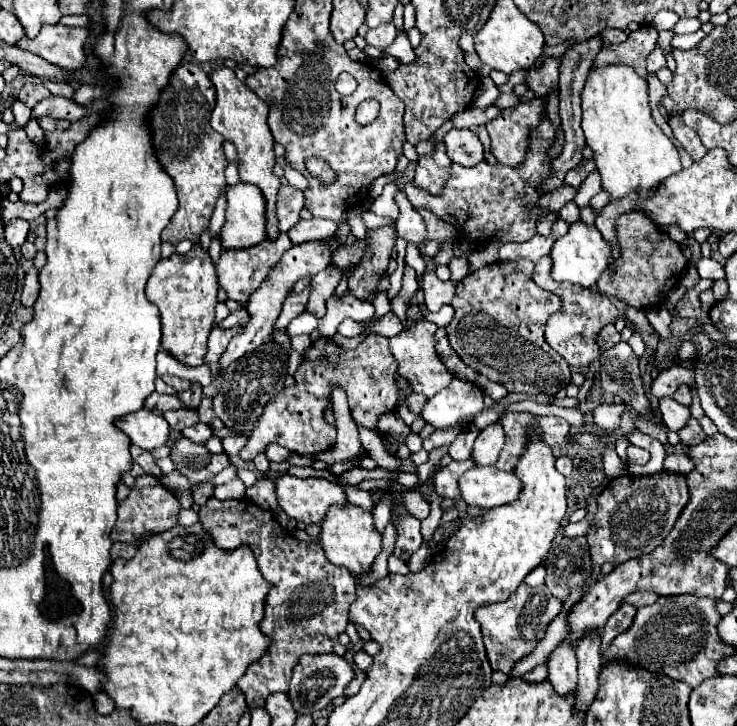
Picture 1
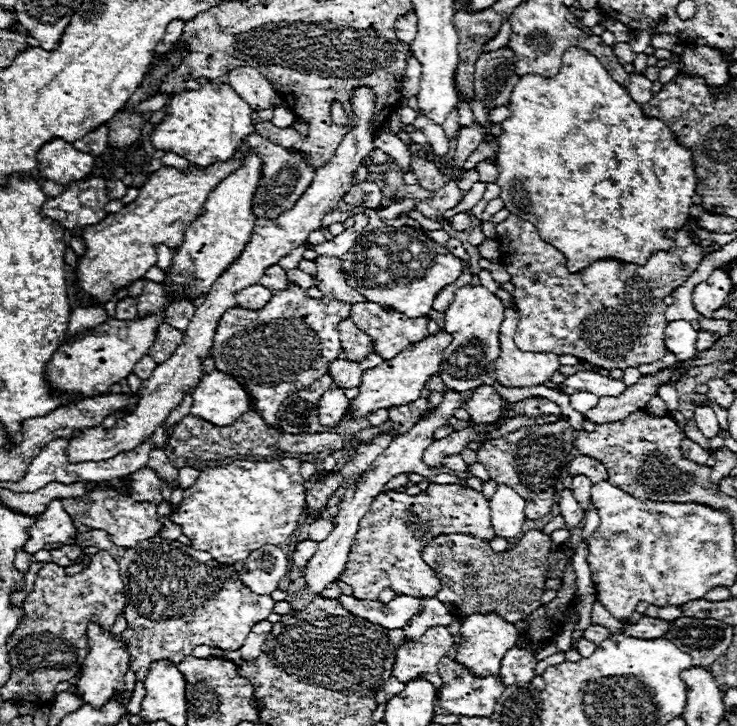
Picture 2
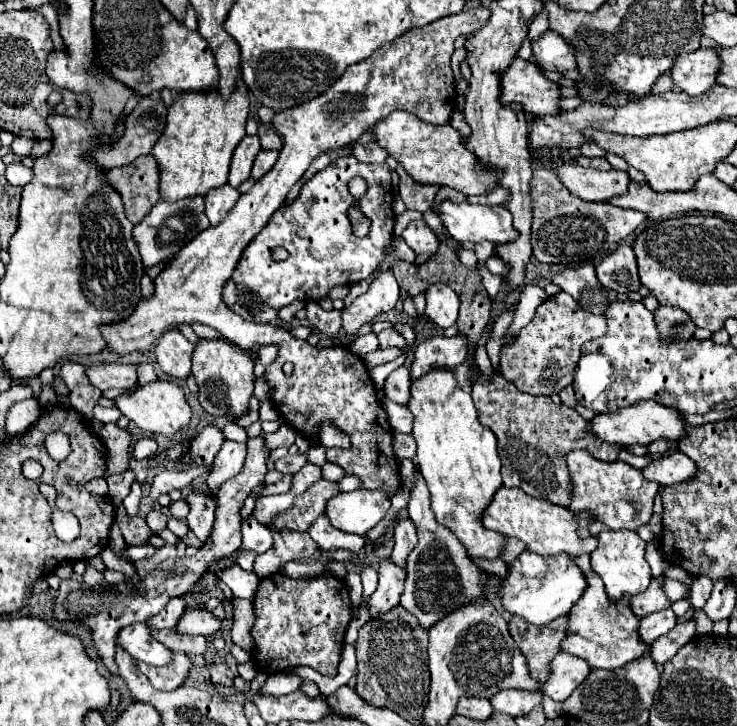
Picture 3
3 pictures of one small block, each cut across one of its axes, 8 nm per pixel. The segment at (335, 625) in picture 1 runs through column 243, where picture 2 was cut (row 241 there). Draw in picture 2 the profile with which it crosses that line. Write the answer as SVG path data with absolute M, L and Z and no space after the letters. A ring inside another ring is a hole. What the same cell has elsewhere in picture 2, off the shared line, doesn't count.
M510 214L504 222L496 224L496 234L500 242L502 266L510 274L510 282L516 288L512 292L514 306L518 308L518 330L514 334L514 342L522 352L554 352L558 356L572 354L578 360L588 362L592 366L600 366L604 370L638 368L642 364L652 364L664 358L664 328L668 324L668 320L664 318L664 312L668 308L664 304L664 298L670 296L672 290L682 286L686 278L702 262L702 250L692 242L692 236L686 228L666 232L670 238L676 240L676 246L668 252L652 254L644 266L620 264L614 260L598 260L596 264L584 268L578 274L570 274L566 270L566 258L538 236L536 226L514 214ZM602 314L610 316L610 326L592 324L592 320Z

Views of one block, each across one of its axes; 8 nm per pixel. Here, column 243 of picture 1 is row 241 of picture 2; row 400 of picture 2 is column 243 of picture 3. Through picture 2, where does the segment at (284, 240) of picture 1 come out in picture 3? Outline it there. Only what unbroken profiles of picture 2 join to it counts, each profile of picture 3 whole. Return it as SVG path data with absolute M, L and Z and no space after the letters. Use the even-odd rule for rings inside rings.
M246 136L242 138L242 142L236 146L234 154L232 154L232 162L230 162L230 174L228 174L228 184L238 188L252 170L254 158L260 152L260 140L258 136Z

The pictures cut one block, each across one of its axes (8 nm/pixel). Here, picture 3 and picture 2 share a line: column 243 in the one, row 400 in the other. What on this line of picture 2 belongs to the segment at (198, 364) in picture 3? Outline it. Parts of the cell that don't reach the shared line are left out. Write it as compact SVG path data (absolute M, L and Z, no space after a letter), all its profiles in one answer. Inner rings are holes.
M438 332L436 336L428 336L426 340L418 344L410 344L410 348L398 352L392 360L384 360L376 368L368 368L362 374L362 382L358 386L358 396L350 400L350 410L346 412L346 420L360 420L368 414L380 410L380 408L394 408L402 404L410 404L420 398L420 392L426 384L426 380L434 374L438 374L438 368L442 364L442 352L448 348L452 336L446 332Z

